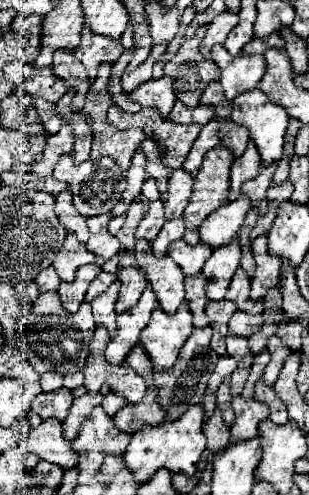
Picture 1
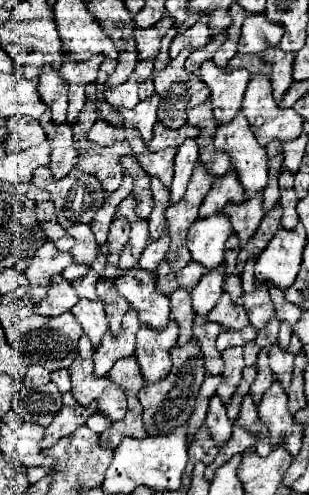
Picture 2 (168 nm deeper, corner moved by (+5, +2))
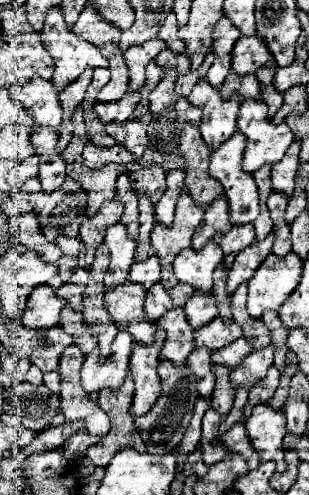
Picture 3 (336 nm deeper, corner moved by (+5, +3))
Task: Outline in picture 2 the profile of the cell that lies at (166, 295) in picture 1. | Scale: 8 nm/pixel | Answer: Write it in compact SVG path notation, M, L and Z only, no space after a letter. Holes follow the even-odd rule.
M136 266L116 278L118 292L136 308L140 322L162 330L170 320L170 296L158 290L156 274Z

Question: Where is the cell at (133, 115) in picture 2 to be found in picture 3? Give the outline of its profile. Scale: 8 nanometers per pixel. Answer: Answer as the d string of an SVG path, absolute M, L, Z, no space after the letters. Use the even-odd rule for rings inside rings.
M126 121L124 125L106 125L106 135L114 137L118 145L126 147L136 161L140 161L142 153L148 149L148 135L146 123L142 121Z

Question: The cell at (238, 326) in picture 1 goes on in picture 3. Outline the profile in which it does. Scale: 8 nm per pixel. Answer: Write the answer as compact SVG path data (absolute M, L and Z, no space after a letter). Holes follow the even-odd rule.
M240 337L238 341L230 343L228 347L212 353L212 363L224 365L224 367L228 367L228 369L236 369L236 367L244 361L244 357L250 353L250 349L252 349L252 347L248 345L248 341L244 341L244 339Z

